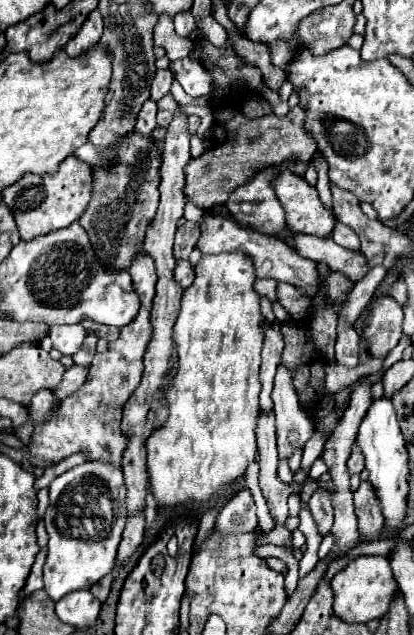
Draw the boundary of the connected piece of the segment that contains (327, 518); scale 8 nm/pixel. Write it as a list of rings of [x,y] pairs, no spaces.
[[[319,488],[313,492],[311,500],[309,500],[309,508],[311,514],[319,526],[319,534],[325,536],[331,526],[333,526],[333,504],[331,504],[331,492]]]

